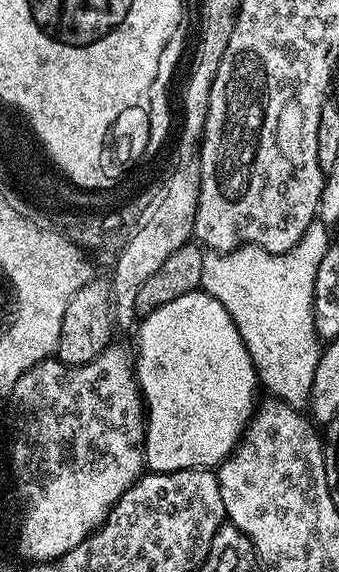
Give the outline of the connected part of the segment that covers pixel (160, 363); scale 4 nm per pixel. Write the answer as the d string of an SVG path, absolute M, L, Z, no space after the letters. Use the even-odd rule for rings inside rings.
M197 290L182 294L182 298L174 298L174 302L166 302L166 306L158 306L139 324L134 347L134 371L146 409L143 449L147 471L219 469L240 443L244 429L258 407L256 363L244 345L242 334L238 334L238 326L234 326L234 318L226 314L226 306L222 306L218 298Z

